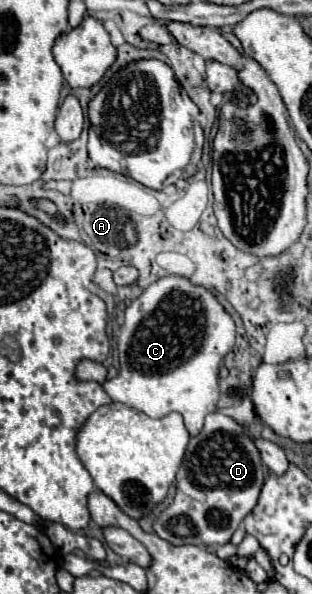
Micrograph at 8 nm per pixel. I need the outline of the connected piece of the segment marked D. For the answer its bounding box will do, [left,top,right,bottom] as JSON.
[154,412,266,546]

